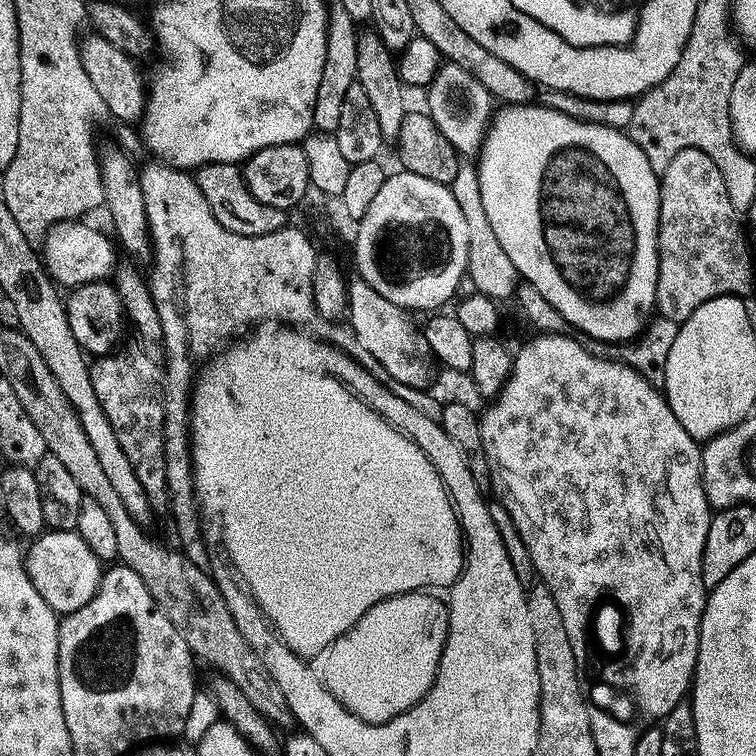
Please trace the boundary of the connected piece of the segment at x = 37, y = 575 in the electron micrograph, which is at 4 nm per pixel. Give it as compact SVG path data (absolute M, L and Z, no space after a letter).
M48 530L39 538L31 541L32 549L27 549L24 557L24 569L34 582L34 590L46 598L46 606L63 618L82 610L96 597L100 583L104 581L105 565L86 546L79 532L58 532Z

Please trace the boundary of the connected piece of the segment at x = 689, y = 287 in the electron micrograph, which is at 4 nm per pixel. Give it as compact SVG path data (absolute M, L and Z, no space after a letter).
M682 150L682 154L678 154L678 158L674 158L674 162L670 162L670 166L662 174L660 181L660 277L656 291L656 307L661 317L683 322L691 318L706 302L717 300L719 296L748 298L752 292L752 256L748 253L748 240L744 237L743 230L740 229L740 220L741 217L730 202L726 182L714 162L714 158L710 158L702 150Z

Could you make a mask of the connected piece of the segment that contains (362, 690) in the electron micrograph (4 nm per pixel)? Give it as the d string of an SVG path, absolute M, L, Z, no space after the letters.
M402 598L374 610L325 653L322 679L348 712L370 725L384 725L409 712L433 688L446 634L444 610L428 598Z

